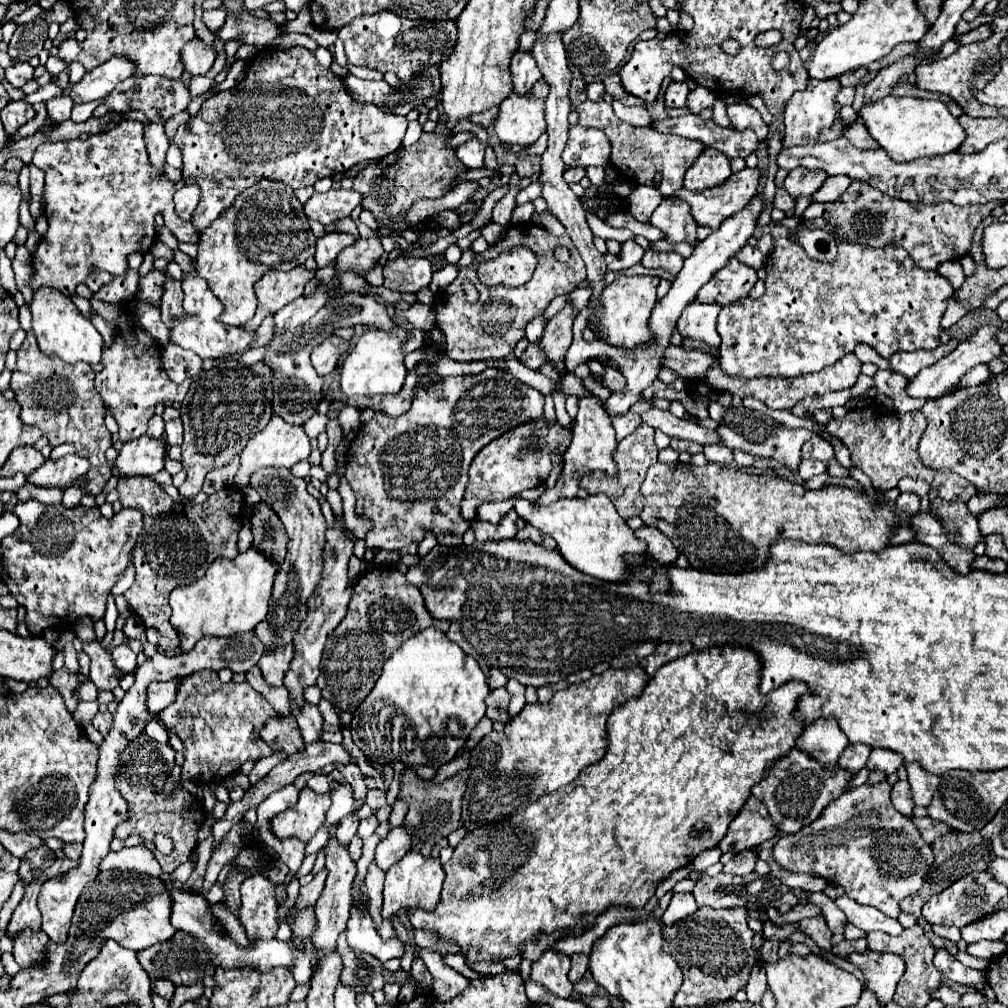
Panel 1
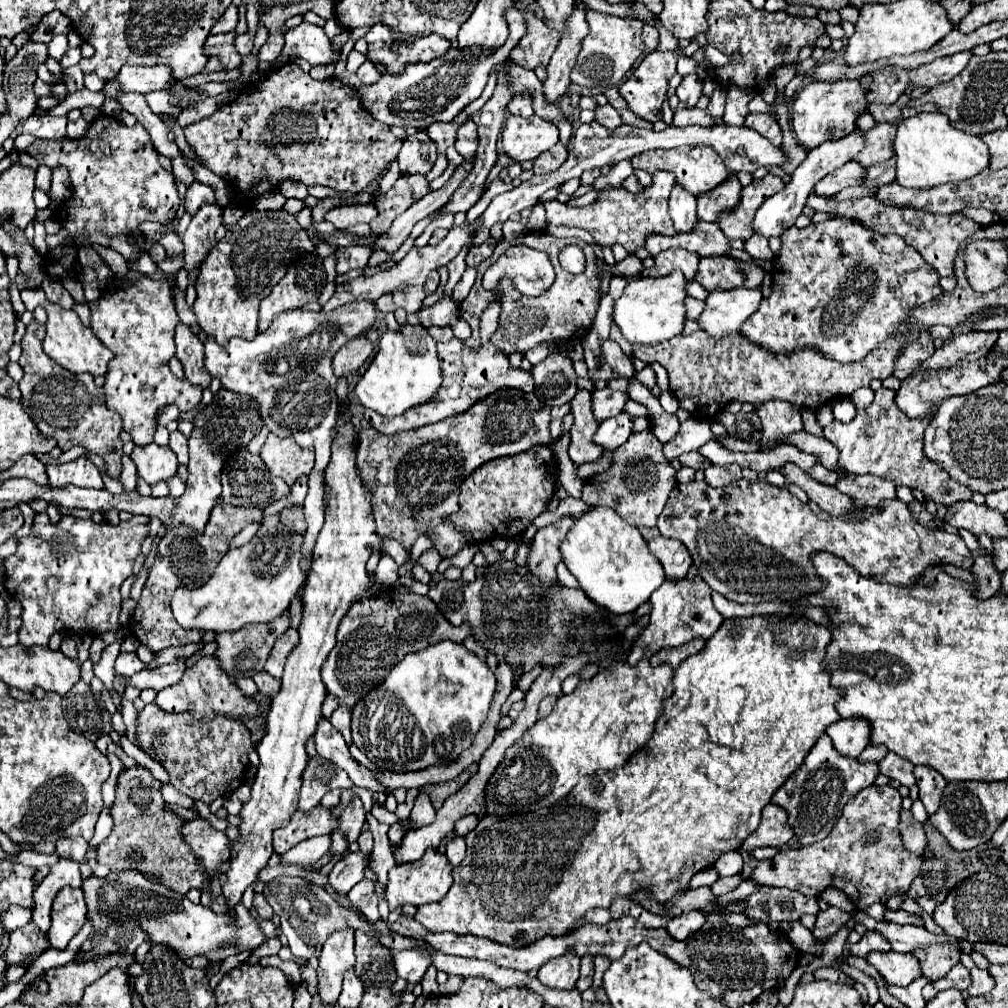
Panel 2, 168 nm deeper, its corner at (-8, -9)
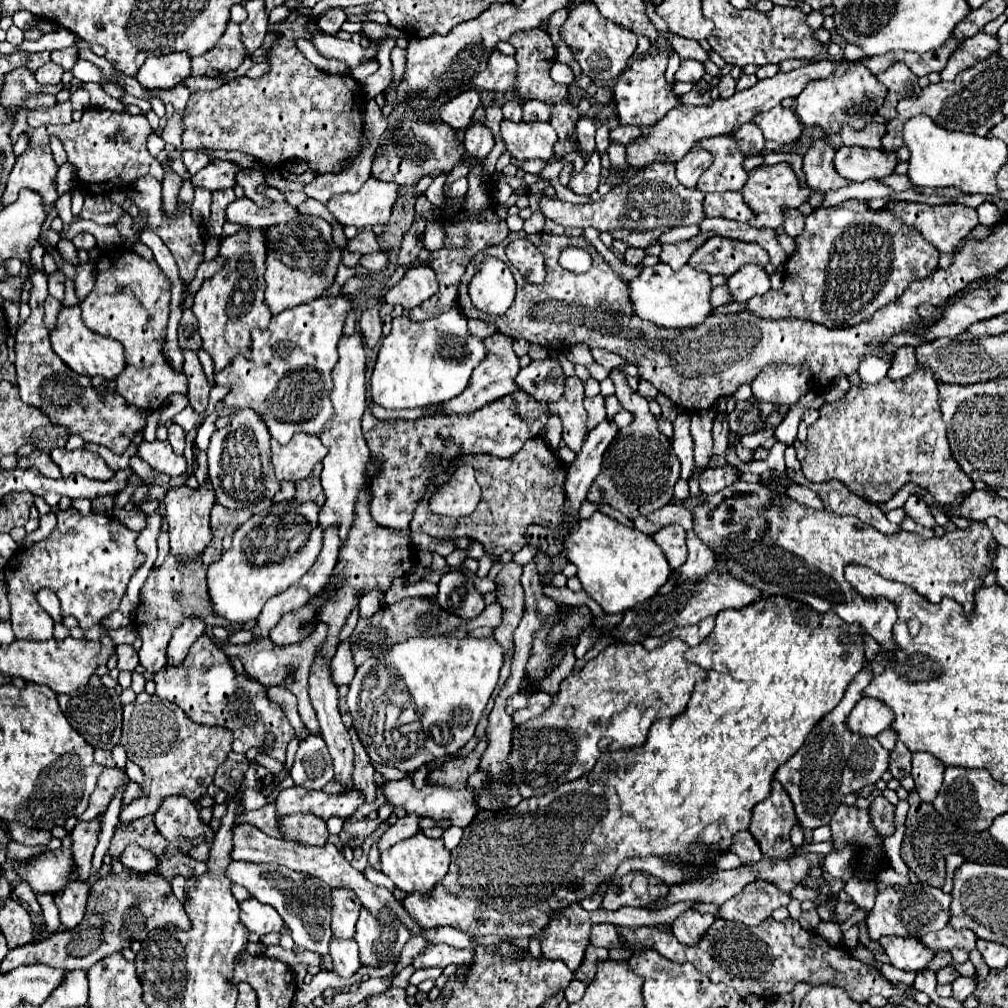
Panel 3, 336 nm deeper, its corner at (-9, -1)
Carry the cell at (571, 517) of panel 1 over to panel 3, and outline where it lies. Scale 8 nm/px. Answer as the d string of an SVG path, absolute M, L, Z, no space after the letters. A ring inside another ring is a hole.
M600 511L576 523L564 541L564 549L566 559L578 567L578 579L584 591L610 615L624 613L636 603L650 599L672 573L662 549L650 535L626 527Z

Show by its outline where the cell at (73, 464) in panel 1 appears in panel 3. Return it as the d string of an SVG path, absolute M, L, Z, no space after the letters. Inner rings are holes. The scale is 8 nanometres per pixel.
M54 449L52 453L52 461L60 467L62 477L70 477L76 473L82 473L90 479L98 479L98 481L106 481L110 479L114 473L110 467L106 467L104 459L92 451L86 449L76 449L76 451L66 451L66 449Z

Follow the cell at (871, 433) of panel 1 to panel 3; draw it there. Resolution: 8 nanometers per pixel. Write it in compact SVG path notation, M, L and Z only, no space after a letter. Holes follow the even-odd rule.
M924 369L910 373L910 377L904 377L902 381L890 381L884 377L874 385L862 383L860 387L850 387L846 397L840 401L824 403L820 407L818 421L808 427L806 447L808 455L802 461L802 473L808 481L824 483L838 479L848 485L852 493L858 493L874 503L892 499L904 483L916 483L924 487L942 505L952 505L958 495L968 495L972 491L972 479L958 469L958 463L952 459L946 441L946 425L938 407L938 381L934 381L934 373Z

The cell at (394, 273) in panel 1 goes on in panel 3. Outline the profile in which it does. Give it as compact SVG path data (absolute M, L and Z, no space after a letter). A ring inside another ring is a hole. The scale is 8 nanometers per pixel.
M416 267L406 271L406 275L384 295L390 305L402 305L404 309L414 309L422 301L430 299L438 291L438 279L432 267Z

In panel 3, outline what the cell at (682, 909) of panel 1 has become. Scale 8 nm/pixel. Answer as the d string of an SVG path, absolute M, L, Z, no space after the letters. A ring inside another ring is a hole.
M688 909L672 923L672 933L676 935L678 941L692 945L702 935L702 931L706 931L712 923L714 923L712 913L700 913L696 909Z

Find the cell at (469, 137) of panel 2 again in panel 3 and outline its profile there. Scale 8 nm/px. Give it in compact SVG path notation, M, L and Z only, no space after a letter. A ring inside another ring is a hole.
M472 89L472 91L460 93L452 101L444 103L440 107L440 117L452 129L464 131L464 129L468 129L472 125L472 117L474 117L474 111L476 111L478 105L480 105L480 95L478 95L478 91Z

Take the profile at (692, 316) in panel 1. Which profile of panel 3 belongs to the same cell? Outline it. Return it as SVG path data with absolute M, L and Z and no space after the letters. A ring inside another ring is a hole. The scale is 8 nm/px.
M744 265L726 281L726 287L736 303L746 303L754 295L764 295L770 289L770 279L766 269L758 269L758 265Z

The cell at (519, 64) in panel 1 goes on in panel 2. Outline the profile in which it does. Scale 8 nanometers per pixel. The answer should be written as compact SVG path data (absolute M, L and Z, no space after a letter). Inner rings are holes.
M521 93L515 95L507 107L511 111L511 115L521 115L521 117L531 117L533 115L533 105L531 105L531 97L529 93Z

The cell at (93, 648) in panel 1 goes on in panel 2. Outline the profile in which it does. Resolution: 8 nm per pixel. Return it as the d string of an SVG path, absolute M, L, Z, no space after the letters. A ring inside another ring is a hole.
M175 659L173 663L169 665L163 665L163 667L157 667L155 671L139 671L135 673L133 677L125 677L125 685L135 685L139 689L155 689L155 691L161 691L169 685L175 685L177 681L181 681L185 669L187 669L187 659Z

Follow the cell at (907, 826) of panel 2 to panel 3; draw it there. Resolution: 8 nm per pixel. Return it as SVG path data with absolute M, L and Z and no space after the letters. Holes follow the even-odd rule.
M884 796L876 797L870 804L870 816L872 825L883 837L890 837L896 833L896 823L894 822L894 811L896 807L892 805Z

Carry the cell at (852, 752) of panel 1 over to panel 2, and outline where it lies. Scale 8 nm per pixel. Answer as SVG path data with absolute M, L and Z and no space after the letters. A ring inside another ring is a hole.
M867 745L865 751L859 755L859 761L875 761L875 763L879 763L887 753L889 753L889 749L885 749L885 745Z

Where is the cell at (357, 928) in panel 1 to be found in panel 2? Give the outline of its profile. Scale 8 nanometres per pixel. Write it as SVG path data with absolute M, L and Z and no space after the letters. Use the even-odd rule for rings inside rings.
M407 949L407 951L391 951L395 959L397 975L409 983L419 983L425 971L431 967L431 955L425 949Z

